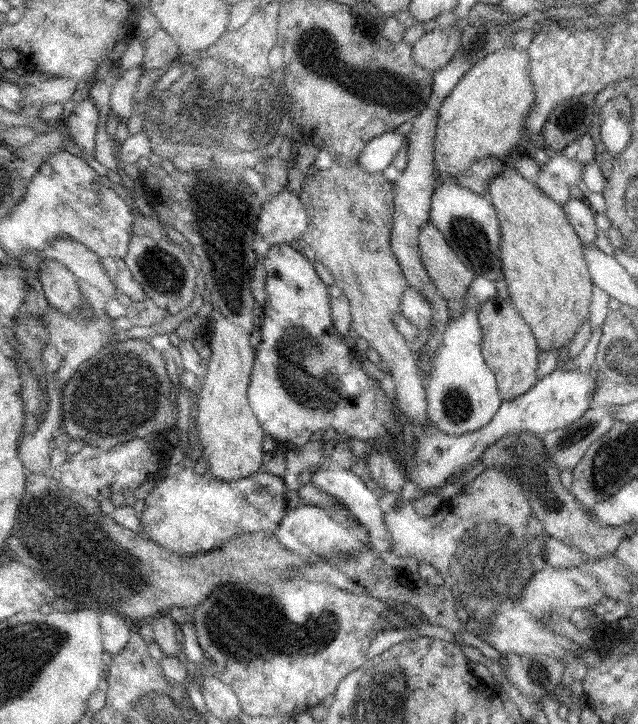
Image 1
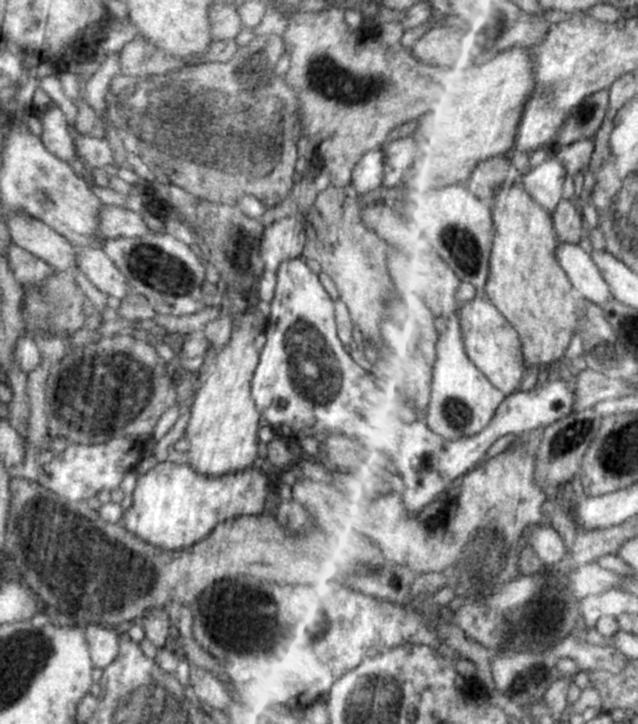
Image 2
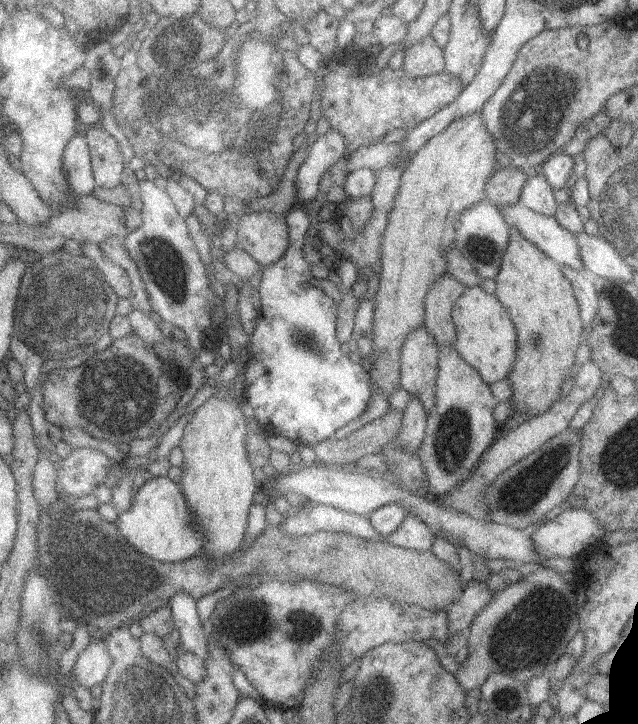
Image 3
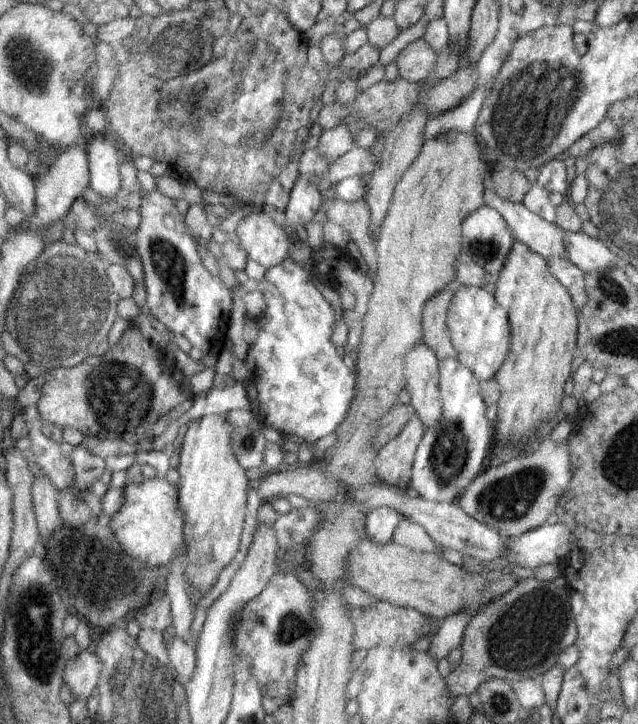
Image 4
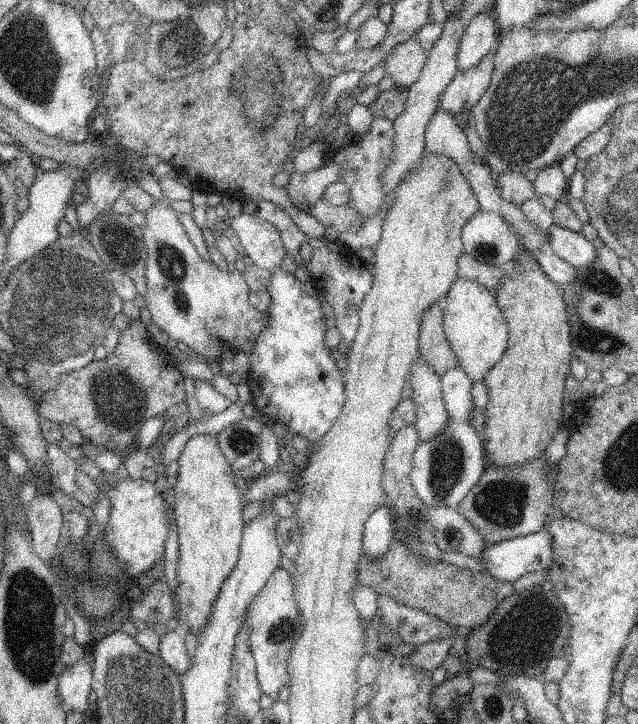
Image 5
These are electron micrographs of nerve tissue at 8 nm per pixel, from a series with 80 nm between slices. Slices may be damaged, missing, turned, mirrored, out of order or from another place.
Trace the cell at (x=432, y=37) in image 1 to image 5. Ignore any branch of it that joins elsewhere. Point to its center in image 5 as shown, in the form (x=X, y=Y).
(x=404, y=65)

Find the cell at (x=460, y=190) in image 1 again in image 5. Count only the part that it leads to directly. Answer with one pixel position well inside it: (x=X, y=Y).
(x=486, y=239)

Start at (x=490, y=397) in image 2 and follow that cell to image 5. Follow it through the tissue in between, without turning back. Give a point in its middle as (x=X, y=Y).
(x=443, y=470)

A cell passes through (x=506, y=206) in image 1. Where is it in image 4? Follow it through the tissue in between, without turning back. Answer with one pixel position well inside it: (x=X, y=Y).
(x=543, y=319)

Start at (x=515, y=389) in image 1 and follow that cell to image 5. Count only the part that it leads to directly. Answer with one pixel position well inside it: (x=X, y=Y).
(x=477, y=333)

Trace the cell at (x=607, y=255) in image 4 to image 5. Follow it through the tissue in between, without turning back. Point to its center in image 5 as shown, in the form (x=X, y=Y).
(x=578, y=251)

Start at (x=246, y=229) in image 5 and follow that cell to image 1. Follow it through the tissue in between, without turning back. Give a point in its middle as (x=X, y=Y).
(x=280, y=220)

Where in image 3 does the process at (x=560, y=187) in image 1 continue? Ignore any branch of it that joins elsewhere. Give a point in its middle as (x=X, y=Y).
(x=536, y=193)

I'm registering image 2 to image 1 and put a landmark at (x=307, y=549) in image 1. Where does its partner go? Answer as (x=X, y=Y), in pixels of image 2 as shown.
(x=301, y=546)

